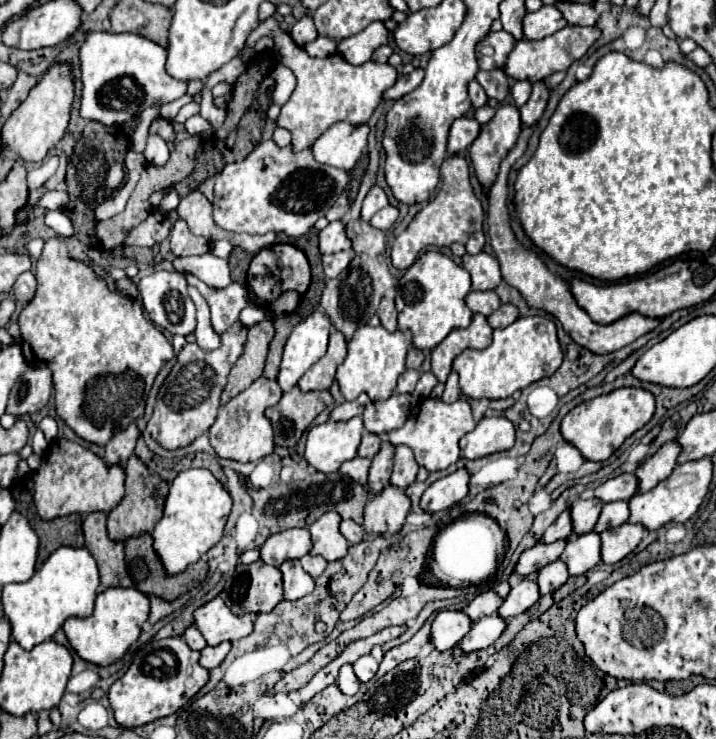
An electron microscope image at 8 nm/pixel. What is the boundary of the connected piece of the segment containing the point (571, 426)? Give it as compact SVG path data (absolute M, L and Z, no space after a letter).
M617 388L605 396L597 396L589 402L575 406L561 422L561 434L571 442L587 460L607 460L635 430L643 428L655 412L655 398L643 388Z

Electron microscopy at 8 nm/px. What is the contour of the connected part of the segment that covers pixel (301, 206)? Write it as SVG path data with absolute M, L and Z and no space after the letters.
M269 138L259 142L243 162L227 164L221 170L215 184L213 218L231 232L285 232L299 238L313 228L317 218L327 214L341 192L347 190L349 180L347 170L319 164L311 148L295 152L291 144L279 148Z

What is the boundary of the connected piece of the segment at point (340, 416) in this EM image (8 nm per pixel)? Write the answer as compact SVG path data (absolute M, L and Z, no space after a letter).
M361 394L357 400L353 402L343 402L339 406L335 406L331 410L331 420L351 420L355 416L361 416L363 414L363 408L365 404L369 402L369 398L365 394Z

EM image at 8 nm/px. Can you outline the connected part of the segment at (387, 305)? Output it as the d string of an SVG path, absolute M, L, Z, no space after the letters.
M385 296L381 300L381 306L377 310L377 316L381 318L381 326L389 332L397 330L397 310L395 310L395 302L391 296Z

